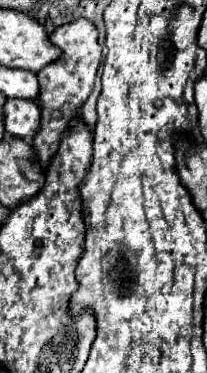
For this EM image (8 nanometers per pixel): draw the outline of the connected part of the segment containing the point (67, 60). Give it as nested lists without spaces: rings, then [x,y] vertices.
[[[78,18],[76,22],[56,28],[52,32],[50,40],[52,40],[52,44],[56,42],[58,48],[62,48],[62,58],[48,64],[46,68],[42,68],[38,72],[38,80],[40,80],[38,104],[42,108],[42,124],[34,138],[34,152],[38,154],[38,160],[44,168],[50,164],[52,156],[56,154],[60,138],[68,130],[72,118],[80,112],[82,104],[92,94],[96,70],[98,70],[98,64],[102,58],[102,46],[98,44],[96,26],[92,26],[92,22],[88,22],[86,18]]]

